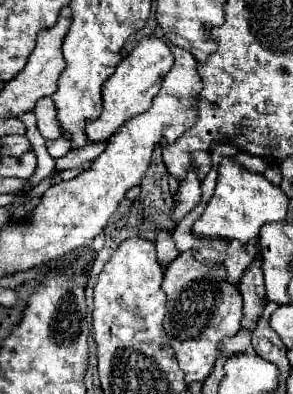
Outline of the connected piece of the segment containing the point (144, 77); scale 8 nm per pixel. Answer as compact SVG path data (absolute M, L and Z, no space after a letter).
M144 37L138 43L138 47L126 59L122 59L120 65L116 65L116 71L104 81L104 85L102 85L102 113L98 119L88 121L86 143L108 141L112 137L112 133L116 133L124 123L128 123L132 117L144 113L150 107L152 97L158 93L172 63L174 63L174 57L168 51L168 47L164 47L162 39Z

